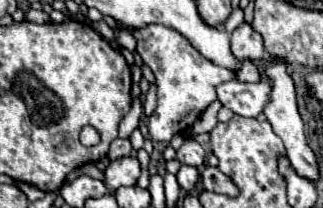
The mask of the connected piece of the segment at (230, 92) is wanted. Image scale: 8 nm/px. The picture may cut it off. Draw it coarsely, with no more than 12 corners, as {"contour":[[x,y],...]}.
{"contour":[[231,79],[217,99],[241,117],[257,117],[269,103],[267,81]]}

